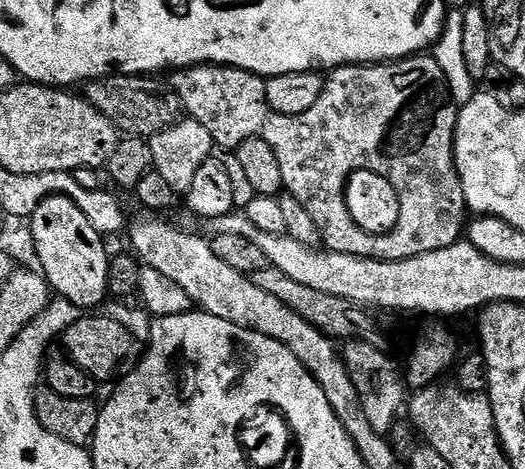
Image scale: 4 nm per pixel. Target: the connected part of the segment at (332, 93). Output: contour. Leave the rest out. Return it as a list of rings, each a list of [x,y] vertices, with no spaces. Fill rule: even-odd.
[[[420,53],[411,56],[409,59],[396,59],[389,63],[373,63],[370,65],[352,65],[350,67],[334,68],[326,76],[321,97],[317,97],[317,105],[313,105],[313,109],[309,109],[309,113],[301,113],[300,115],[277,114],[267,100],[264,76],[252,75],[251,72],[240,71],[237,67],[221,67],[218,65],[185,67],[176,70],[171,77],[169,87],[173,92],[174,98],[179,100],[182,110],[190,118],[195,119],[201,125],[205,125],[205,129],[209,129],[211,142],[216,148],[224,147],[227,153],[231,153],[238,149],[246,139],[263,139],[265,145],[269,145],[269,149],[273,149],[273,153],[277,155],[277,165],[281,165],[281,177],[283,178],[283,186],[286,194],[293,196],[296,202],[303,207],[305,213],[309,213],[309,217],[317,223],[317,229],[321,233],[323,247],[326,250],[332,251],[333,253],[352,255],[358,259],[401,261],[402,259],[421,257],[425,253],[433,253],[437,249],[445,249],[449,245],[460,242],[461,236],[465,231],[465,224],[469,219],[469,212],[467,202],[465,201],[465,193],[459,184],[459,174],[455,172],[455,126],[459,120],[459,107],[455,100],[451,98],[451,91],[447,88],[447,82],[445,81],[445,73],[441,73],[441,65],[437,65],[437,61],[430,54]],[[355,171],[377,173],[381,177],[385,177],[385,181],[389,181],[389,185],[393,185],[393,189],[399,198],[399,225],[397,233],[369,235],[366,231],[360,229],[360,227],[356,227],[353,217],[347,208],[347,196],[345,194],[347,180],[350,179],[352,173]]]

